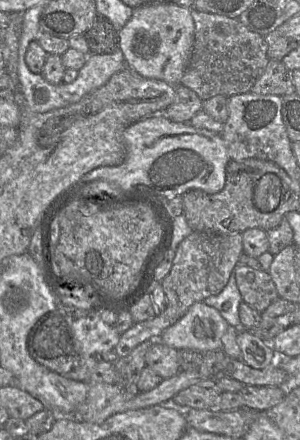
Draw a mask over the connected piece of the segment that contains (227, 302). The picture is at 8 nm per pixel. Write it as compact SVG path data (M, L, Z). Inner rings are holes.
M235 269L224 289L218 295L210 296L203 302L217 309L230 326L241 328L239 306L242 302L242 295L237 286Z

